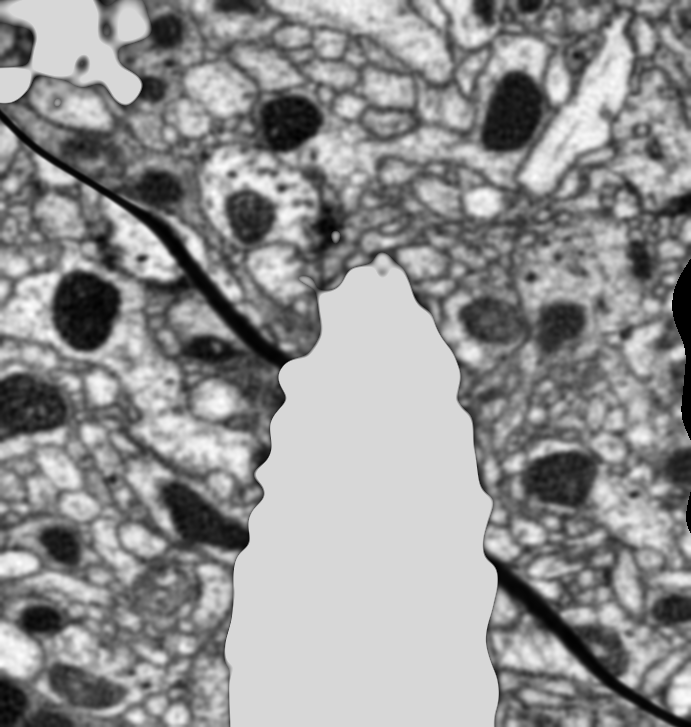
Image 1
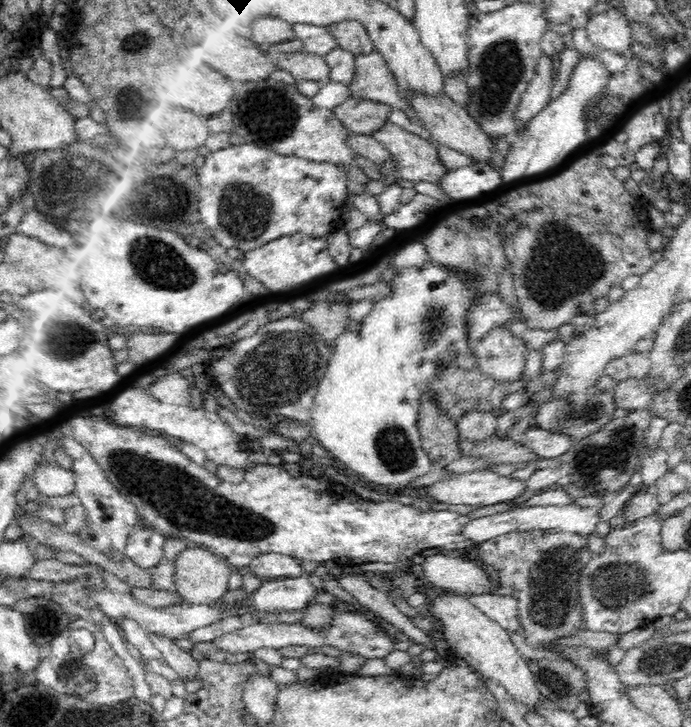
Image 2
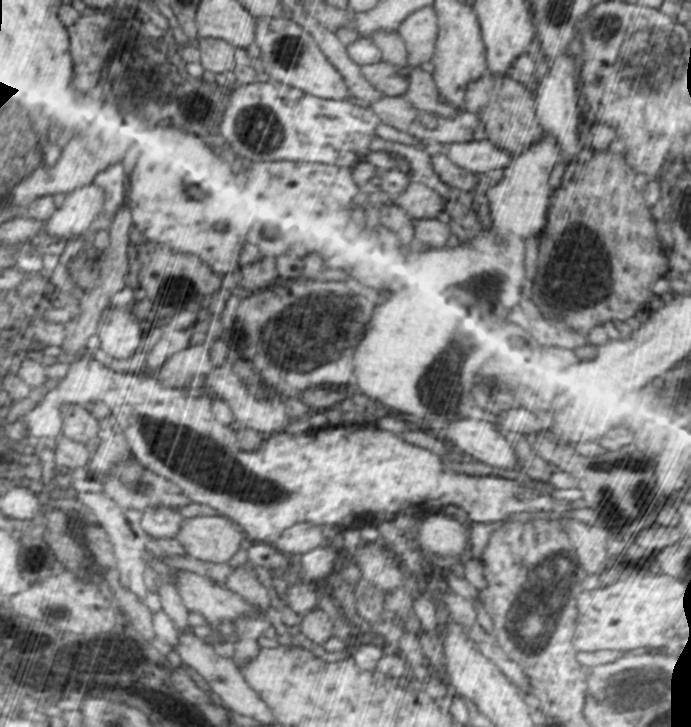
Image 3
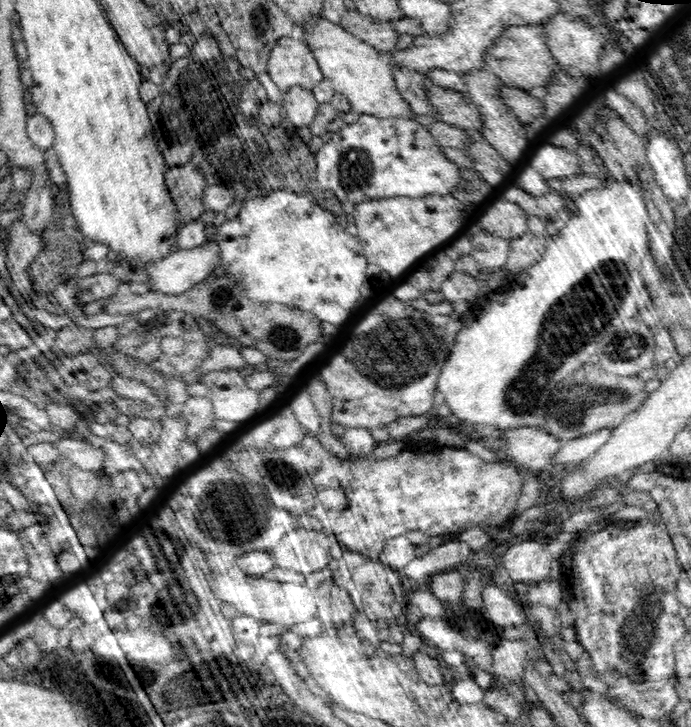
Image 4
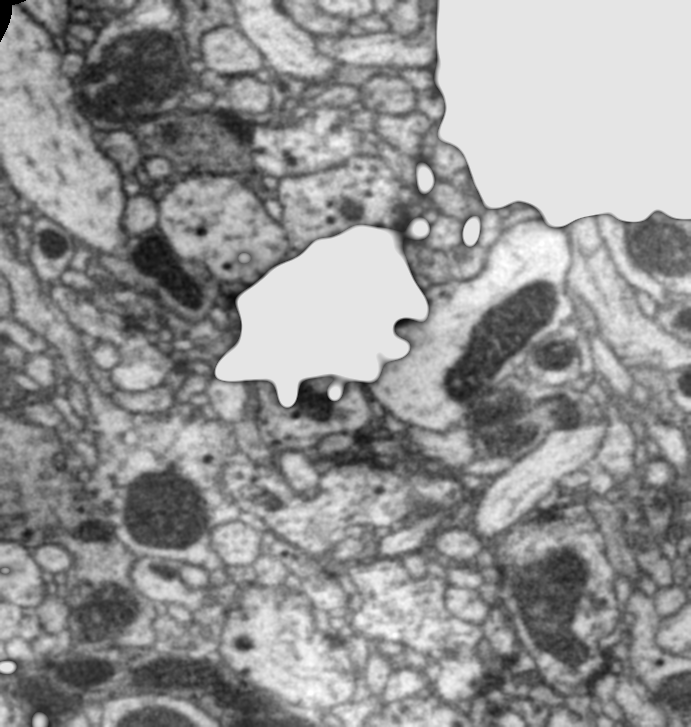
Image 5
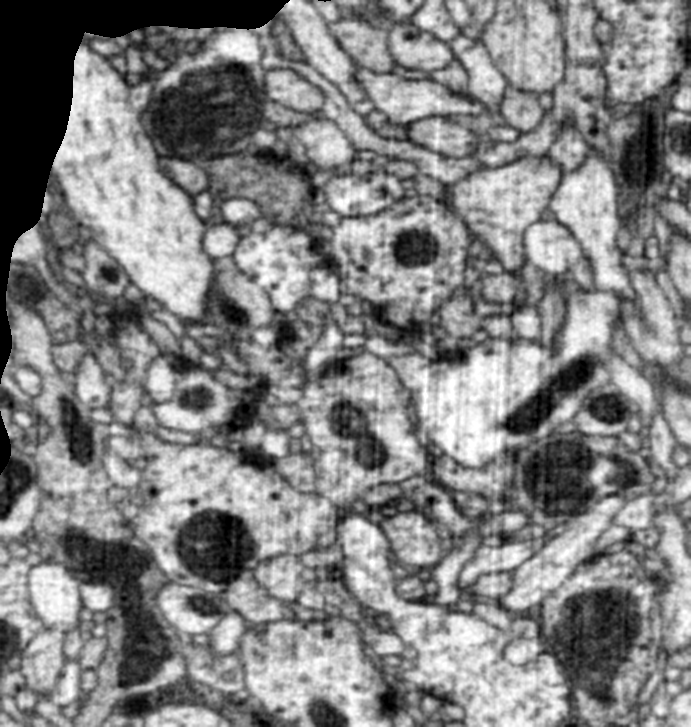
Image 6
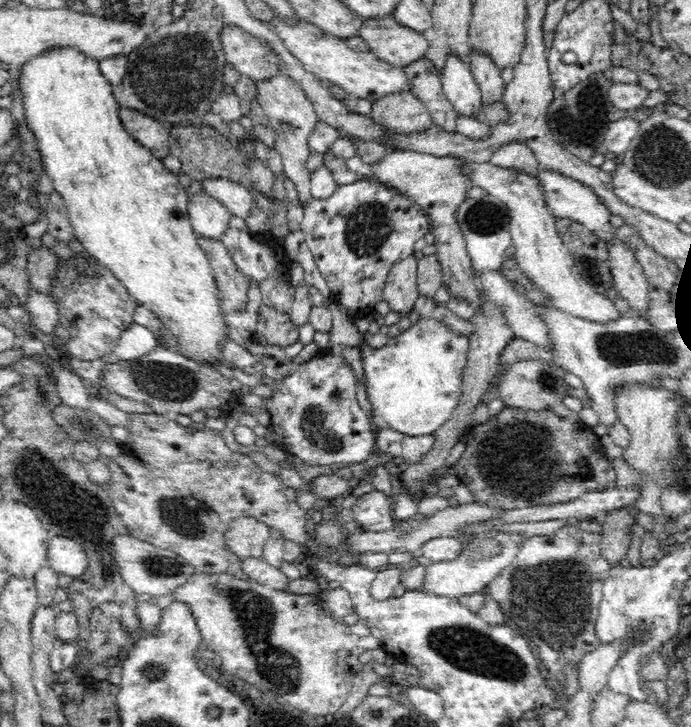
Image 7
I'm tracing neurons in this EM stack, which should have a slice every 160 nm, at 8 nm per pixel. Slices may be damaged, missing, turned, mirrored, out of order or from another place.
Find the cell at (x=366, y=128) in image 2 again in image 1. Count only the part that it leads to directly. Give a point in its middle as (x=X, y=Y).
(x=387, y=123)

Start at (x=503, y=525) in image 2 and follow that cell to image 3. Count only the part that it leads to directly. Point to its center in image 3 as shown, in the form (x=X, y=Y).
(x=591, y=541)

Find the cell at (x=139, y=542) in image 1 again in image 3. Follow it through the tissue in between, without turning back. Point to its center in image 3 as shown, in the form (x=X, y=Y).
(x=163, y=522)

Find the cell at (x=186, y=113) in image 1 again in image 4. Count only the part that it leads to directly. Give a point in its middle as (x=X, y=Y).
(x=301, y=107)

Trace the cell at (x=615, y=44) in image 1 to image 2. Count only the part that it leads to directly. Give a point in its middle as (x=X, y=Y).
(x=537, y=157)

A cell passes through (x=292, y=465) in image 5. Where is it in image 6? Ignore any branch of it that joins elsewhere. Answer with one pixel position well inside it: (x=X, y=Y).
(x=520, y=711)

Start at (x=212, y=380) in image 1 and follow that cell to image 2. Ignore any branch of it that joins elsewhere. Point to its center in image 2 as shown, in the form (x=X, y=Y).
(x=173, y=389)

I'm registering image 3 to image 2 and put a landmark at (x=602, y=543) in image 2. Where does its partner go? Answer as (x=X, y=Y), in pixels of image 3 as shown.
(x=598, y=563)

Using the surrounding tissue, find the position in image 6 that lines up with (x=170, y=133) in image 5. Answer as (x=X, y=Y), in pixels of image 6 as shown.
(x=237, y=167)

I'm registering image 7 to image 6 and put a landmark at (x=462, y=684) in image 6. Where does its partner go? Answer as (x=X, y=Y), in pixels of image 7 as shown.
(x=415, y=644)

